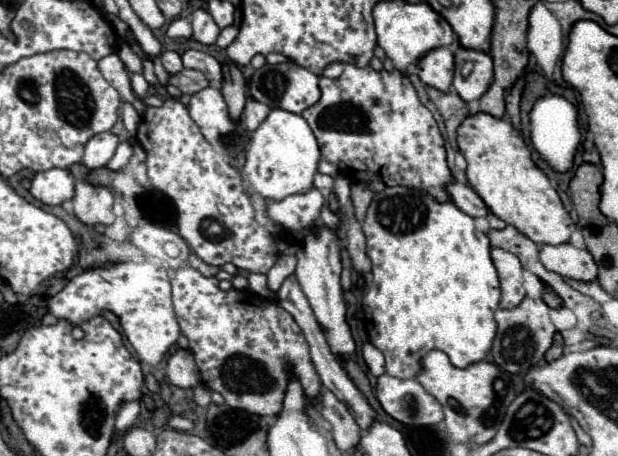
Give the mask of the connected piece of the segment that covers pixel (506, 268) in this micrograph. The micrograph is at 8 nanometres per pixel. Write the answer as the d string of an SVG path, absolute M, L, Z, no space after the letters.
M492 248L491 258L501 282L501 308L519 306L521 300L525 298L521 262L517 262L515 254L509 254L501 248Z

